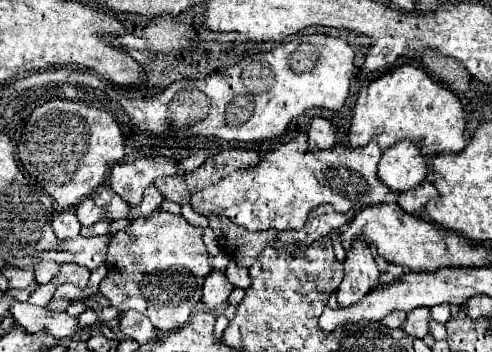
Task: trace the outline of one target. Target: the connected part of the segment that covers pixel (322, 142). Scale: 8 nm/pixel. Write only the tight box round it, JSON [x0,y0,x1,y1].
[307,118,335,150]

